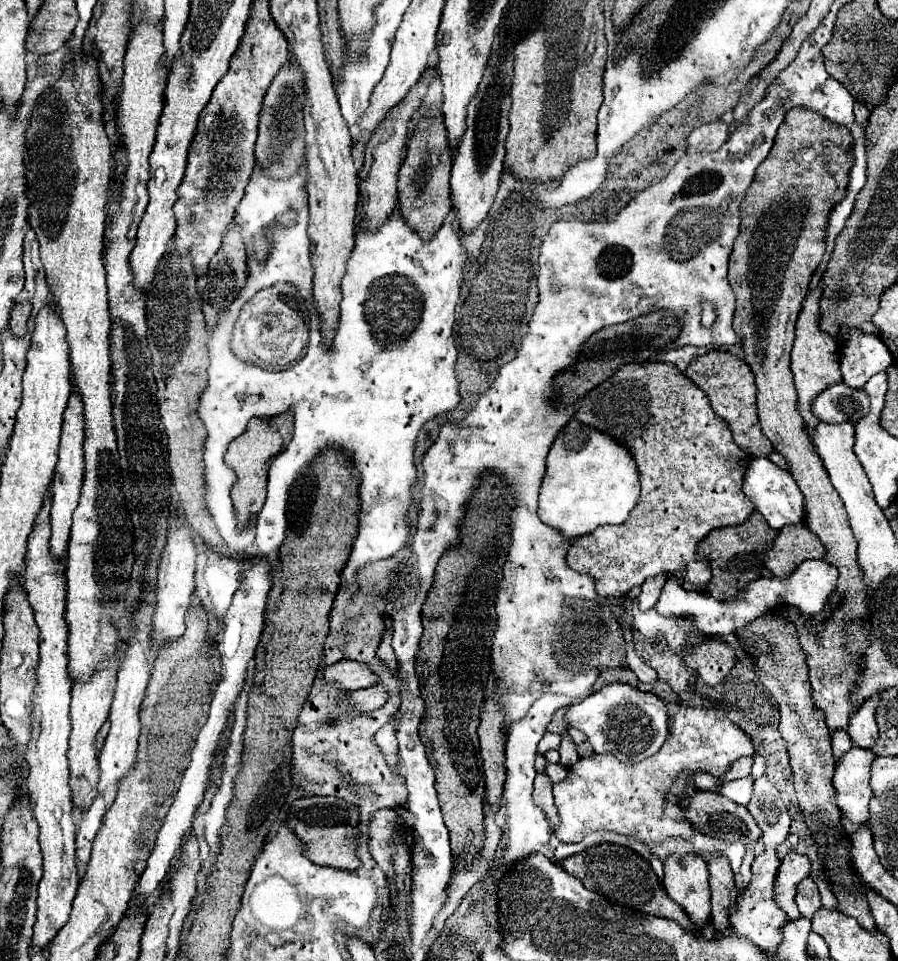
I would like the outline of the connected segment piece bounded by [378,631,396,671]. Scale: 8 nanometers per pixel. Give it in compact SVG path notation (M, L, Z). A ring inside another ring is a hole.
M386 631L384 637L382 637L382 643L380 643L380 647L378 647L378 657L388 663L390 671L394 671L394 669L396 669L396 657L394 657L394 649L392 649L392 645L390 645L388 639L392 639L392 633Z

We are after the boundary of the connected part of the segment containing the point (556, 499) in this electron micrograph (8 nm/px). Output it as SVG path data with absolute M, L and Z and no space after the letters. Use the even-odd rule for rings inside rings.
M570 421L548 453L548 471L540 487L540 519L568 539L576 539L600 525L624 523L638 499L640 481L630 449L608 433Z

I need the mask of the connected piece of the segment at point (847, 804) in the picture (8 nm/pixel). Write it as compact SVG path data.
M852 747L836 763L836 803L840 811L858 825L864 825L868 819L868 801L872 797L868 787L868 775L874 757L876 755L870 749Z

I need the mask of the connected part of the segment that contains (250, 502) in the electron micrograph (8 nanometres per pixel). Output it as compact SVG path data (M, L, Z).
M284 413L284 415L276 415L276 417L268 417L268 419L252 419L248 423L248 429L228 445L224 461L238 475L238 483L234 485L232 497L234 497L234 509L236 509L236 517L238 517L240 525L248 523L248 519L262 509L262 505L266 501L268 469L270 469L274 457L278 453L282 453L286 449L286 445L290 443L292 431L294 431L292 413Z

